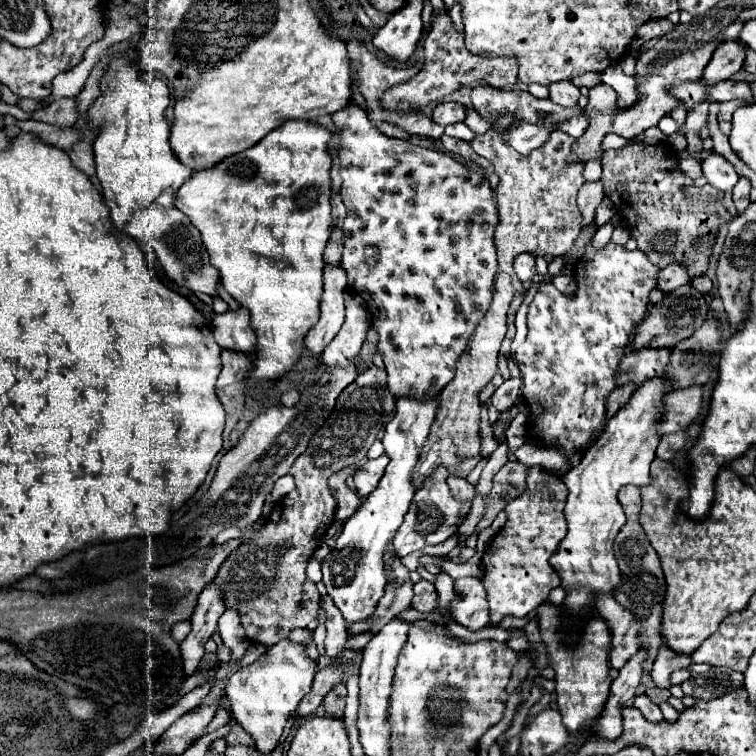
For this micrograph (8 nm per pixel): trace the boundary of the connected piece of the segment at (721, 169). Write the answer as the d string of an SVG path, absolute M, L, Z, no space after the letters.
M712 152L706 158L706 162L702 162L702 170L704 170L708 184L712 184L714 188L724 190L724 192L730 192L734 188L734 184L738 182L738 174L736 174L734 166L716 152Z

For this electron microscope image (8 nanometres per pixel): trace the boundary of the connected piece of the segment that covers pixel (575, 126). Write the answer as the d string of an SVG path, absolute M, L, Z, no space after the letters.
M582 114L582 116L578 116L578 118L570 118L568 122L560 124L558 128L564 130L566 134L574 136L574 138L582 138L582 134L586 132L586 126L588 126L588 120L586 120L586 116Z

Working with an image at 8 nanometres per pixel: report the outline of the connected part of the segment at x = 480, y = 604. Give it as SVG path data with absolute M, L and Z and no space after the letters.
M460 578L454 582L456 598L452 600L452 614L454 622L470 628L480 630L490 624L488 606L486 606L486 590L480 578Z

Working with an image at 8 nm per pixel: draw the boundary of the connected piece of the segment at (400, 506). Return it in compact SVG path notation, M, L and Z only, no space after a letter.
M400 398L396 402L396 414L386 424L384 438L382 438L386 456L390 456L390 464L386 466L386 472L380 480L378 488L370 496L366 496L364 504L344 522L342 532L336 538L336 550L350 548L350 550L360 552L356 572L354 572L354 576L338 576L338 572L332 570L332 566L328 564L328 558L322 562L322 572L324 572L322 582L328 590L328 594L332 596L334 604L342 610L342 616L346 622L358 622L358 620L368 618L384 594L384 586L388 582L386 574L384 574L384 552L386 552L386 546L392 542L396 530L400 528L402 518L412 502L412 496L414 496L412 468L416 466L418 454L428 438L436 408L438 408L436 398L428 400L428 402Z

